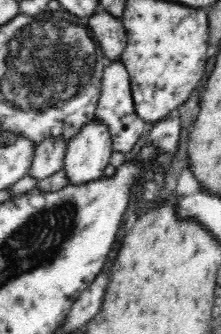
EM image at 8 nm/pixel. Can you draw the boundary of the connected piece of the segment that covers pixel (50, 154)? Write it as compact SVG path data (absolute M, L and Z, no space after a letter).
M62 137L54 140L43 141L34 151L28 177L34 179L35 183L54 175L63 169L63 159L67 150Z

